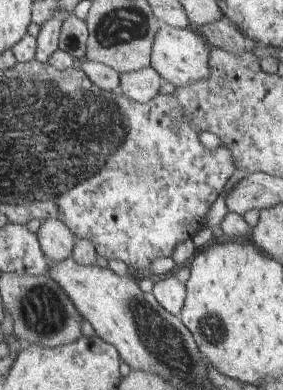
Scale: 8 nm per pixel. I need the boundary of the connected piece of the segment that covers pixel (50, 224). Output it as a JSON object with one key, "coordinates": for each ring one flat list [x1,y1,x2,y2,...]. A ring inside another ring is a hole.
{"coordinates":[[48,216,42,220,37,233,43,252,49,260,61,262,74,253,76,236,63,219]]}

